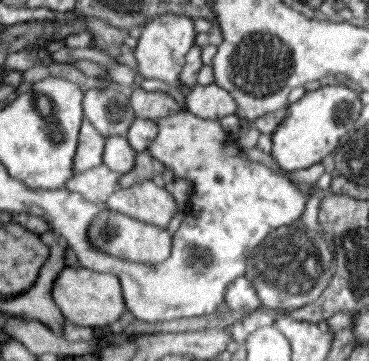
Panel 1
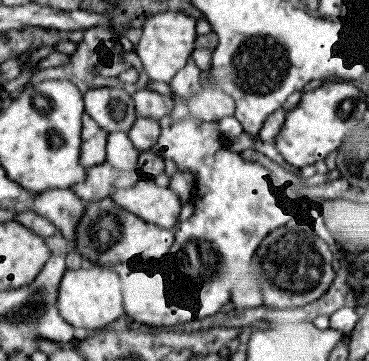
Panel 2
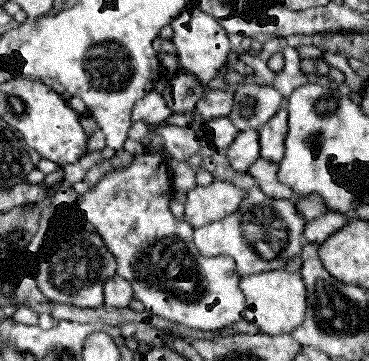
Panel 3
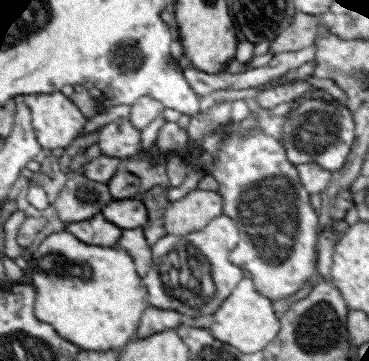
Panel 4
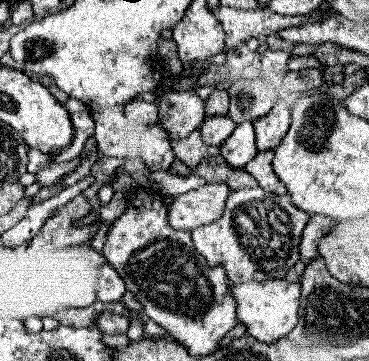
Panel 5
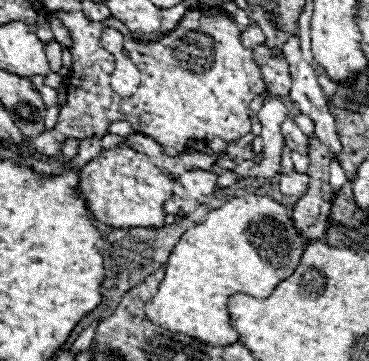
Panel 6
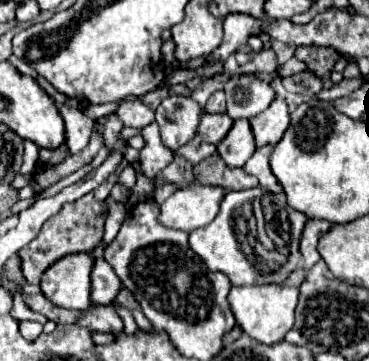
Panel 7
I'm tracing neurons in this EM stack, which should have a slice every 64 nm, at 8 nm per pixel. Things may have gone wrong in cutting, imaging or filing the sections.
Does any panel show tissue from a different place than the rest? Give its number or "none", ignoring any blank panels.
6

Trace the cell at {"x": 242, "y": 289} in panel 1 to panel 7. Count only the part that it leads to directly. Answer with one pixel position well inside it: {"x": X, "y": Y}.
{"x": 105, "y": 285}

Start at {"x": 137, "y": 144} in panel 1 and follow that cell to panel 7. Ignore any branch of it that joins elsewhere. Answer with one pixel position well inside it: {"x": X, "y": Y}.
{"x": 212, "y": 128}

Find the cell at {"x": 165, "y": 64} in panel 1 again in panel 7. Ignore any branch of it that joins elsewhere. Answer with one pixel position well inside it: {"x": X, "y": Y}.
{"x": 195, "y": 36}

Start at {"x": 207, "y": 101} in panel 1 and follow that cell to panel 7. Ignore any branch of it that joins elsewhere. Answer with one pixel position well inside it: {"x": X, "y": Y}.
{"x": 133, "y": 114}

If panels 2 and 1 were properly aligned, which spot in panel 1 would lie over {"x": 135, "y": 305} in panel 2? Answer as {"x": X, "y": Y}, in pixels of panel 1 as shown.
{"x": 135, "y": 305}

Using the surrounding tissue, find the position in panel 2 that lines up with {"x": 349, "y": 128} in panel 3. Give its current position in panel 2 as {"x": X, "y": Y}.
{"x": 19, "y": 128}

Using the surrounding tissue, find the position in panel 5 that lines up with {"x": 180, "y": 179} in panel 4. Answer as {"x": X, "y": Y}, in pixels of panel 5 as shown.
{"x": 184, "y": 176}

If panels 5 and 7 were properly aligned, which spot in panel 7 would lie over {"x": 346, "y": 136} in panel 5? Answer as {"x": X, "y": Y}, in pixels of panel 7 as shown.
{"x": 346, "y": 136}

